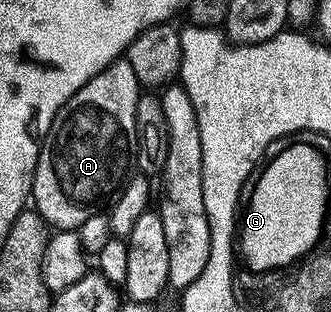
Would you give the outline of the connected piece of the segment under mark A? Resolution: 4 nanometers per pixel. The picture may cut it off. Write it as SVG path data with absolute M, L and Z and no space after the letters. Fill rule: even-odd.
M118 60L112 62L107 68L103 68L96 74L87 84L83 84L83 88L79 88L79 92L75 92L75 96L71 96L64 104L63 108L57 111L55 120L53 121L53 129L45 135L41 142L41 155L37 161L37 167L33 173L33 192L31 195L32 205L38 214L45 219L50 227L56 228L58 231L76 231L82 226L93 214L102 213L117 198L126 186L126 182L131 177L132 166L139 158L139 125L137 123L137 102L143 95L143 87L138 82L135 71L131 68L131 64L126 60Z

